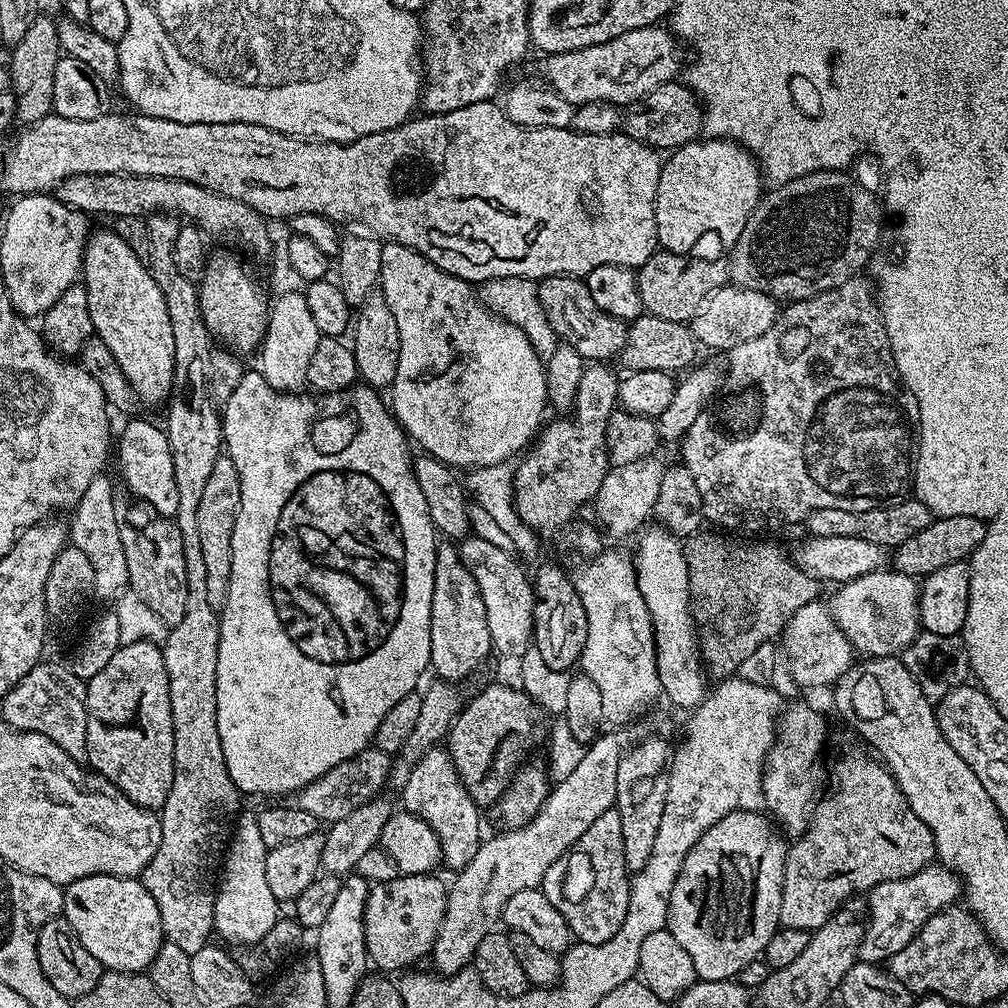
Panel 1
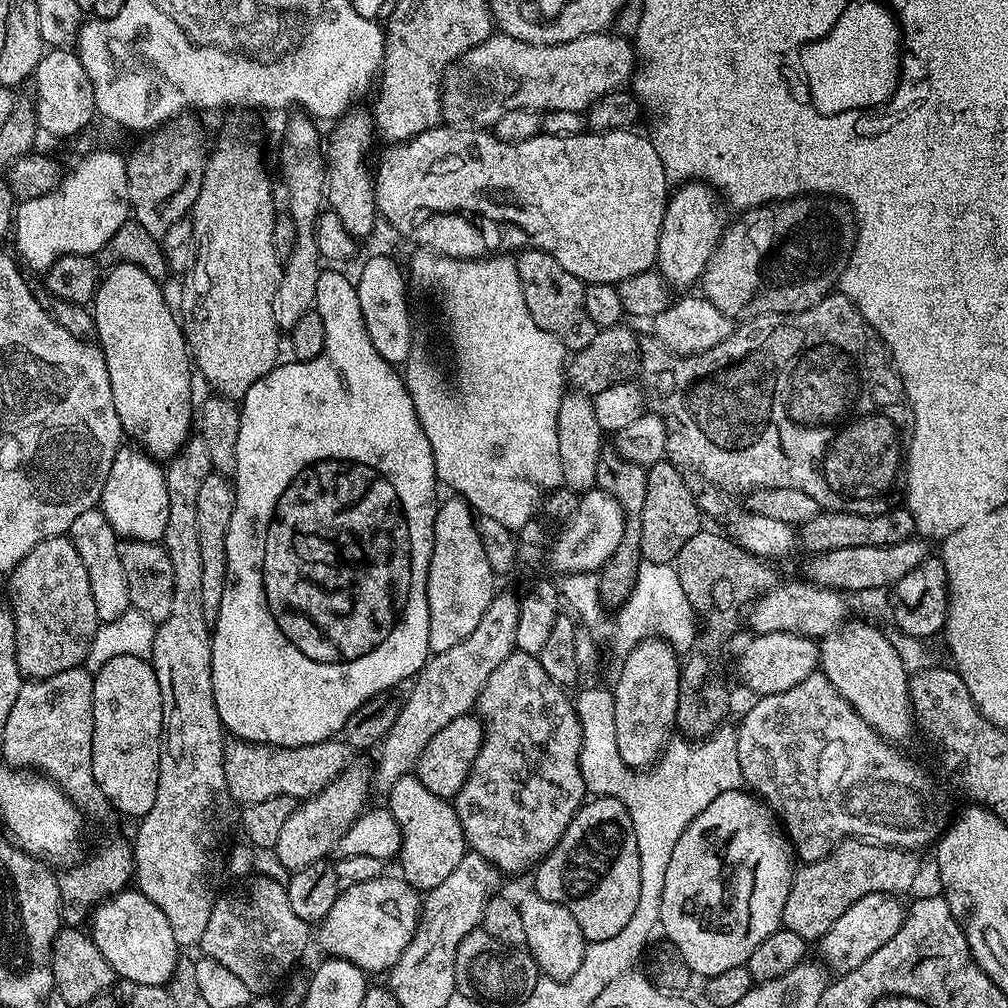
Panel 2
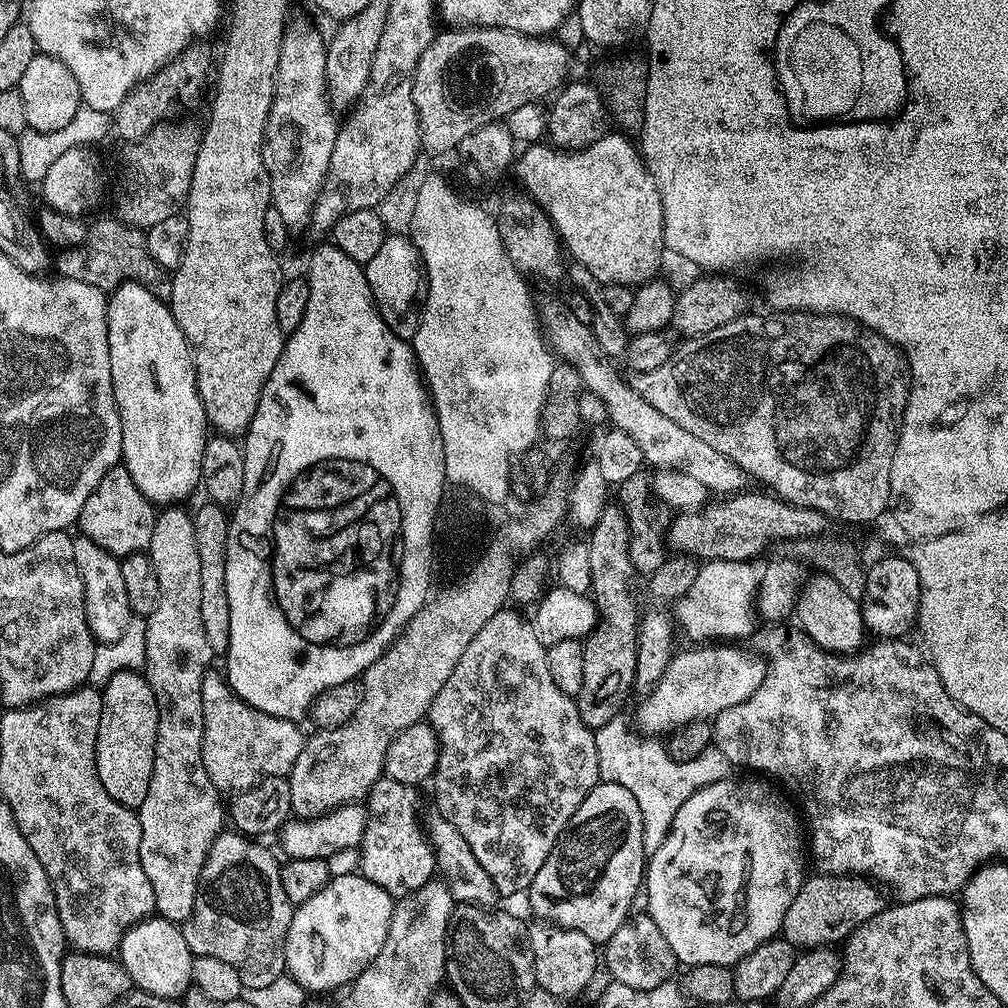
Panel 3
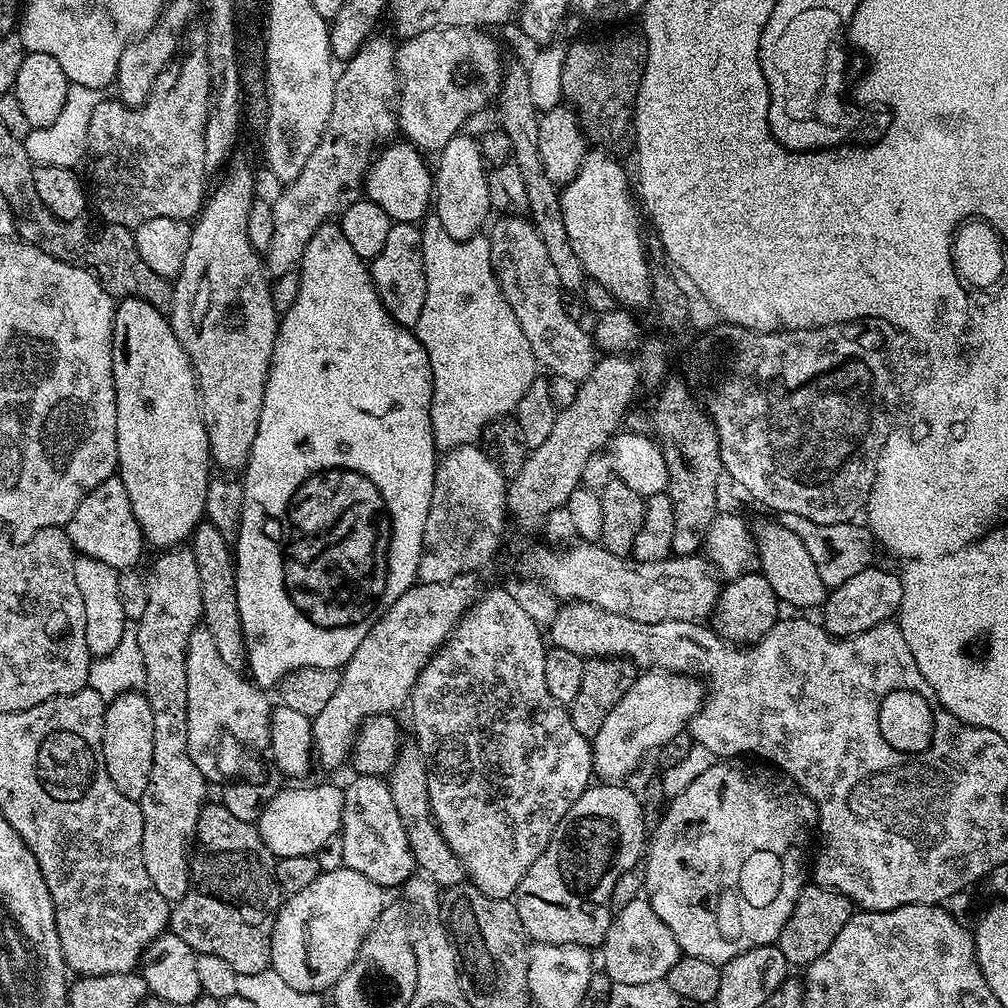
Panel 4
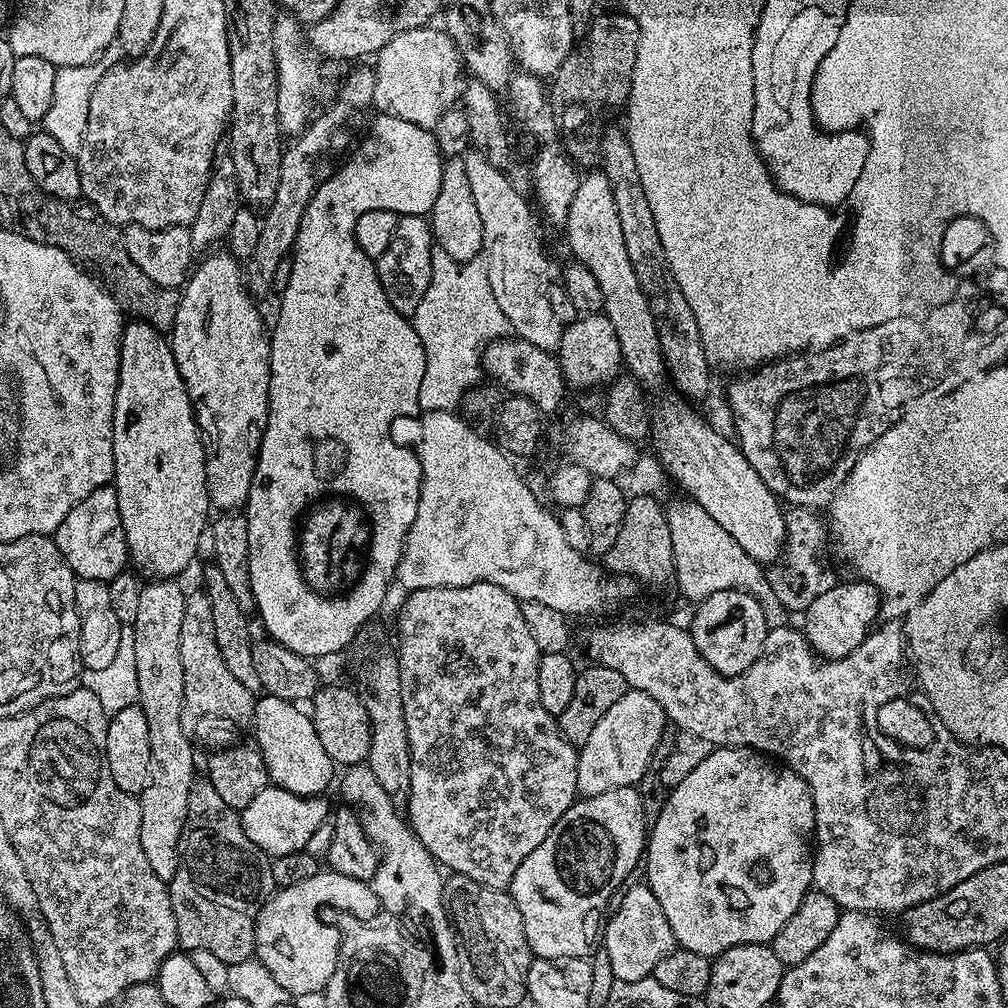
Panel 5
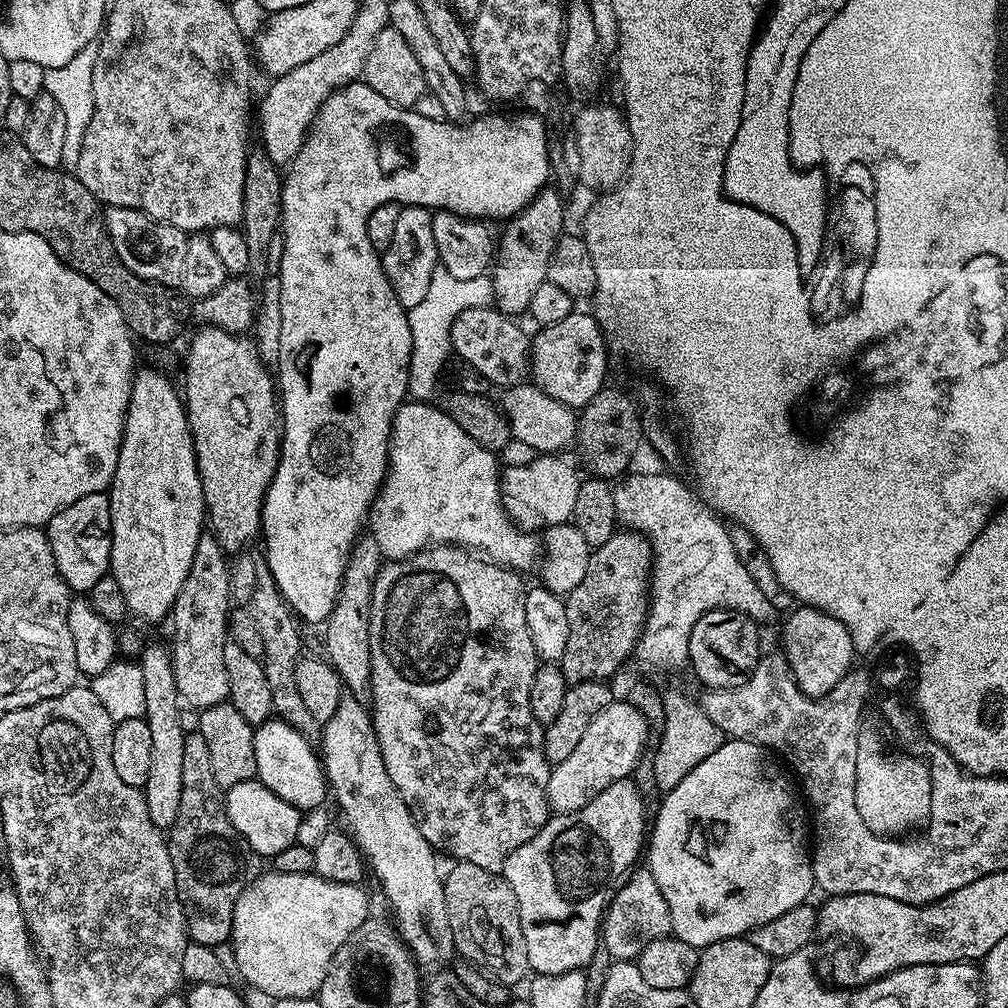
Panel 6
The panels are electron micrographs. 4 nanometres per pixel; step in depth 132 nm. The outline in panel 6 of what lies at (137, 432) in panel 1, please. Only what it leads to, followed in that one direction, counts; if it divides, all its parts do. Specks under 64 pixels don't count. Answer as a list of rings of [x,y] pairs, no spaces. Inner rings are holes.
[[[108,492],[86,494],[86,498],[78,498],[74,506],[66,506],[66,510],[50,518],[46,531],[60,577],[73,593],[86,594],[97,582],[102,582],[104,576],[109,575],[112,527]]]

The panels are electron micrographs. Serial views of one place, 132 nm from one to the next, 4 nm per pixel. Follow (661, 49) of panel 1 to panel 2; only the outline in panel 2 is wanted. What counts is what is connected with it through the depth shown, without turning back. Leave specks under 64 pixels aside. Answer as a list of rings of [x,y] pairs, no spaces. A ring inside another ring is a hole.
[[[607,31],[595,32],[589,36],[579,36],[570,42],[562,42],[561,44],[531,44],[530,42],[522,42],[518,38],[510,38],[503,34],[493,34],[486,38],[486,42],[482,42],[478,46],[474,46],[469,52],[464,52],[457,58],[453,64],[449,64],[447,72],[444,73],[444,81],[440,84],[440,115],[443,123],[448,126],[463,126],[465,128],[483,128],[491,129],[502,118],[502,114],[510,114],[510,110],[518,110],[519,108],[530,108],[533,110],[574,110],[583,113],[598,98],[602,98],[606,94],[623,89],[625,85],[631,81],[638,63],[638,57],[634,51],[633,45],[628,44],[623,35],[608,36]]]

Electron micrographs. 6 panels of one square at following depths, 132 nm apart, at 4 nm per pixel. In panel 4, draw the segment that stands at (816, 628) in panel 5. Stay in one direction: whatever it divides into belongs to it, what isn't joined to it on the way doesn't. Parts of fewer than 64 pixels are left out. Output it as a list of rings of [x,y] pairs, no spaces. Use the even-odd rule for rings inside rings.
[[[871,566],[829,591],[828,599],[822,605],[822,626],[837,638],[856,636],[878,626],[883,620],[895,617],[901,602],[902,582],[899,575],[895,571],[887,572],[884,568]]]

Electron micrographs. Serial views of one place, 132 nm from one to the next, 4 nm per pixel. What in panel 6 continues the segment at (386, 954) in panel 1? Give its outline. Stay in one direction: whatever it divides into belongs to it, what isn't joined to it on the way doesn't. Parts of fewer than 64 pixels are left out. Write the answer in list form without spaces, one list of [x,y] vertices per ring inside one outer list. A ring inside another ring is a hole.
[[[265,870],[256,881],[254,880],[255,879],[245,883],[232,911],[232,935],[230,937],[230,945],[234,958],[236,959],[235,971],[244,975],[244,980],[250,987],[257,988],[258,991],[265,992],[266,995],[272,996],[271,998],[275,998],[276,1000],[289,1000],[292,996],[294,998],[302,998],[303,1000],[315,997],[317,993],[319,993],[322,982],[326,978],[334,954],[343,944],[348,943],[350,934],[354,934],[354,930],[358,930],[358,926],[362,926],[362,922],[370,919],[368,896],[363,892],[365,889],[358,884],[330,882],[326,878],[315,874],[282,874],[281,872],[273,872],[271,870]]]

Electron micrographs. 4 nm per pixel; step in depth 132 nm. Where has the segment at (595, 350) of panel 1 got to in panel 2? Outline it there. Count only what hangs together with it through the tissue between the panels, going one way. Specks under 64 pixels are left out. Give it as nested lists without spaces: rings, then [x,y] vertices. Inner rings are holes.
[[[523,249],[515,257],[515,262],[518,278],[522,282],[522,298],[526,298],[526,310],[530,310],[530,318],[534,318],[542,330],[554,334],[554,338],[558,338],[565,349],[579,350],[590,346],[598,329],[590,320],[590,314],[586,314],[584,281],[570,274],[570,270],[554,262],[554,258],[542,250]]]

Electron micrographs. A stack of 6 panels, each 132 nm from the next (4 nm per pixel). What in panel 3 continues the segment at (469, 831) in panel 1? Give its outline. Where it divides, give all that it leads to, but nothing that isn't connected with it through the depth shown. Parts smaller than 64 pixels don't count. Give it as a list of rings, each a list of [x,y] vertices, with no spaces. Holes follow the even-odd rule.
[[[386,774],[368,792],[368,822],[360,843],[360,872],[374,886],[382,886],[394,898],[409,896],[433,879],[437,871],[436,854],[429,837],[416,817],[416,792],[411,784],[403,784]]]

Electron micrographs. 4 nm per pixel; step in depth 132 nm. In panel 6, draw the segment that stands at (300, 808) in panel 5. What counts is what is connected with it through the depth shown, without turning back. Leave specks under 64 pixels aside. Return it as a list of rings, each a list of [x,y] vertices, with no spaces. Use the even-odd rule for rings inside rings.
[[[260,779],[238,782],[238,786],[223,793],[224,809],[238,834],[248,843],[249,849],[265,858],[277,856],[286,846],[296,843],[298,822],[302,812],[290,802],[276,797],[273,790],[267,788]]]

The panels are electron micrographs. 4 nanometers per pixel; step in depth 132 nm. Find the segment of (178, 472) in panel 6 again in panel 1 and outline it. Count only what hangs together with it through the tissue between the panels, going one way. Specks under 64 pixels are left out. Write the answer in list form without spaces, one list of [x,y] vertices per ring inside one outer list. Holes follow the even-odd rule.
[[[114,230],[93,231],[84,245],[82,283],[90,306],[90,322],[95,335],[110,346],[110,354],[118,362],[122,374],[134,386],[137,397],[148,404],[163,405],[172,391],[174,378],[174,334],[170,331],[170,314],[166,310],[166,298],[158,290],[158,282],[148,272],[147,263],[118,238]]]

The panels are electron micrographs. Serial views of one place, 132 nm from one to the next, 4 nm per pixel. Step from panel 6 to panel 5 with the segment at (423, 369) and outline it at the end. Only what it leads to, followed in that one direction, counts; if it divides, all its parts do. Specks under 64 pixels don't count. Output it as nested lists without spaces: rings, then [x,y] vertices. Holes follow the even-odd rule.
[[[433,247],[430,286],[426,286],[426,295],[422,297],[422,302],[418,302],[418,310],[414,310],[410,319],[426,354],[426,374],[422,374],[422,387],[418,390],[420,412],[451,412],[459,409],[463,395],[481,383],[481,353],[493,340],[507,337],[510,332],[506,314],[502,314],[498,307],[494,290],[490,290],[488,268],[483,259],[458,262],[441,248]]]

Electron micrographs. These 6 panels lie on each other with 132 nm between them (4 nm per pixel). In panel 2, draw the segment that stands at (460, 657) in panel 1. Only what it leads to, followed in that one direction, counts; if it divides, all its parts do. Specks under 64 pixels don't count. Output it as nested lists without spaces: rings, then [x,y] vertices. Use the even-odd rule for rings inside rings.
[[[450,496],[437,507],[434,522],[430,566],[427,572],[427,606],[430,614],[428,647],[433,653],[445,652],[466,638],[478,626],[476,621],[476,540],[481,538],[477,519],[468,501],[463,497]]]

